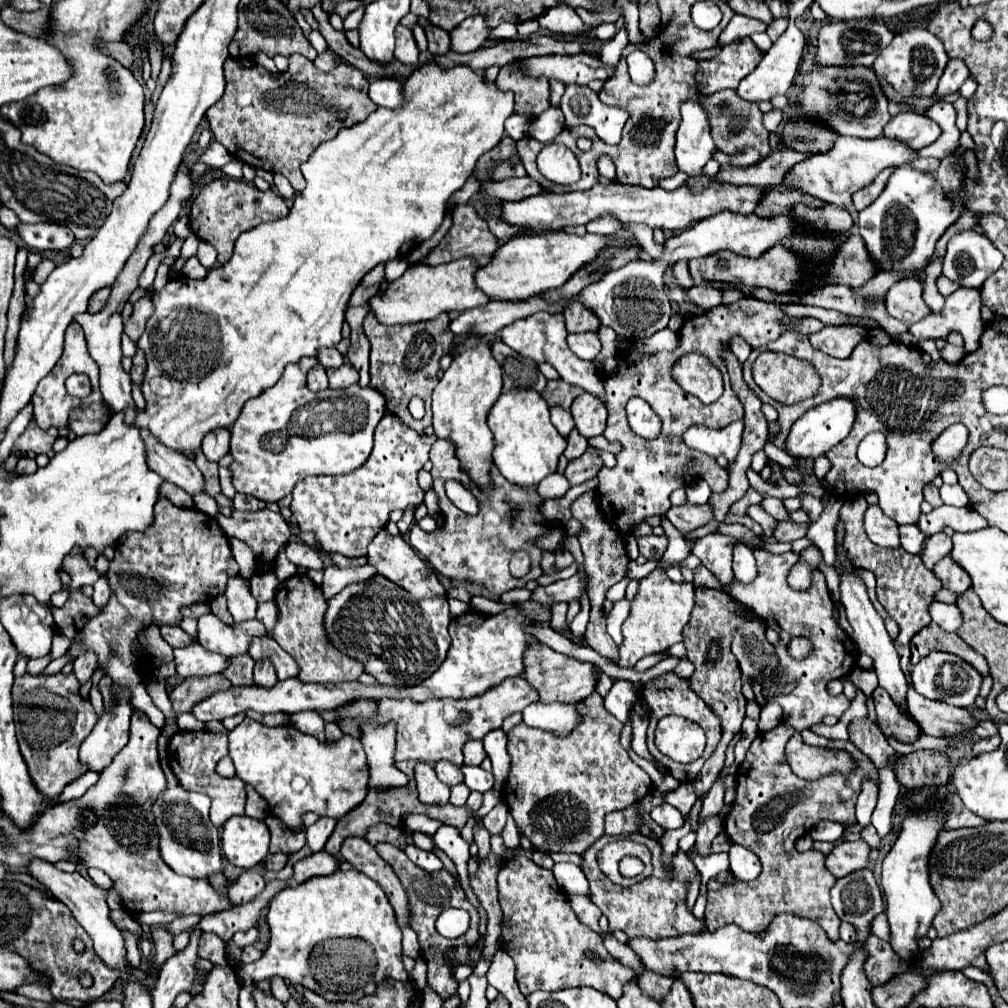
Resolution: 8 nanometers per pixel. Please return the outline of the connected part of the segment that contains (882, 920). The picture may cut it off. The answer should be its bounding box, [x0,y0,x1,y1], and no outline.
[871,913,890,941]

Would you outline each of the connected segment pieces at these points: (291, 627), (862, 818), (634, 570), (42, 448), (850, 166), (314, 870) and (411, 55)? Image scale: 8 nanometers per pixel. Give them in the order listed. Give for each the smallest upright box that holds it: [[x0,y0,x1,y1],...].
[[269,575,363,683],[857,781,877,827],[627,560,659,579],[13,423,57,455],[783,137,915,227],[293,853,337,883],[397,25,419,65]]

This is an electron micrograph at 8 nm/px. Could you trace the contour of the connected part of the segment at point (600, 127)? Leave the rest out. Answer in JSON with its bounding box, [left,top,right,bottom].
[559,85,629,143]

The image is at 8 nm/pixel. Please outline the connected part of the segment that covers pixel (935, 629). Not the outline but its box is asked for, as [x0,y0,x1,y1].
[911,623,987,675]

